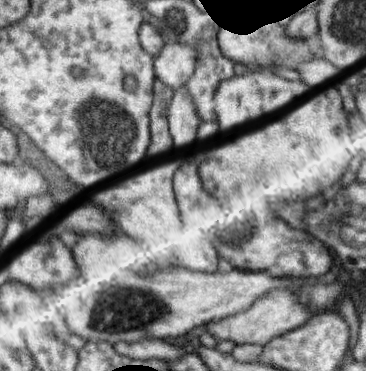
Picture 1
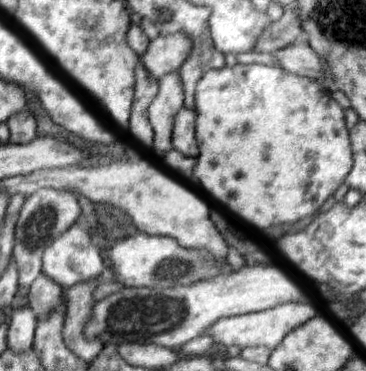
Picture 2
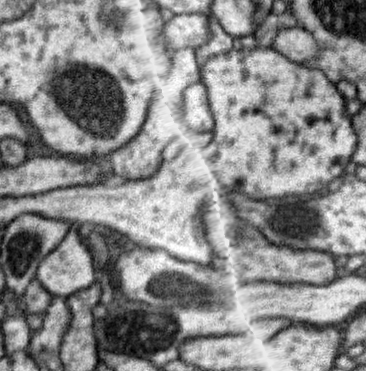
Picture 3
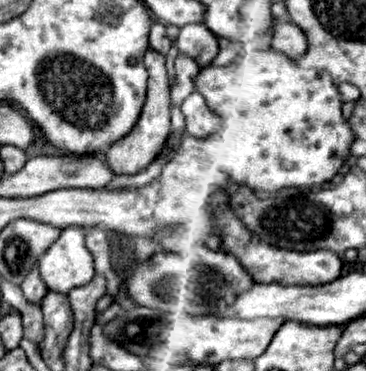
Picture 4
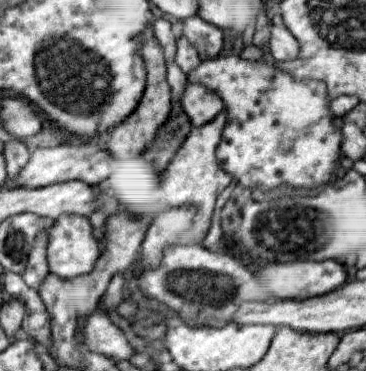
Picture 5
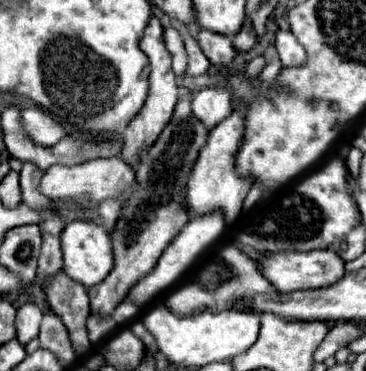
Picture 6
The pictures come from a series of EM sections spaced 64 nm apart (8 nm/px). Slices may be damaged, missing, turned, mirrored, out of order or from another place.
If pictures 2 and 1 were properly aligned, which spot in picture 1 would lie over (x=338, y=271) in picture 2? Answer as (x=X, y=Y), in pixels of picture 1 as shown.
(x=358, y=242)

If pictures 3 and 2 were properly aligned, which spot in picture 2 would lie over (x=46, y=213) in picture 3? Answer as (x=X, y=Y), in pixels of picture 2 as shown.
(x=58, y=193)

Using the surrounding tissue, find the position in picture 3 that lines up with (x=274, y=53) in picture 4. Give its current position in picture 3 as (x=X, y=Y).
(x=271, y=55)

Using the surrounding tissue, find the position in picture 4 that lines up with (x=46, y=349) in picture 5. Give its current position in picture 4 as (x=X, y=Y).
(x=45, y=357)

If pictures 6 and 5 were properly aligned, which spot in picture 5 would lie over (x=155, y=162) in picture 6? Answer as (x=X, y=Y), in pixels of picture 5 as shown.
(x=145, y=153)

